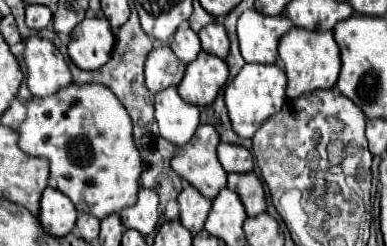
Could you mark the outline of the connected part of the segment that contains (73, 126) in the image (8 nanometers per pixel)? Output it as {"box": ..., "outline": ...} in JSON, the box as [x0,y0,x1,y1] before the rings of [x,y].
{"box":[17,85,143,219],"outline":[[[71,85],[69,89],[61,89],[61,93],[55,93],[53,97],[31,99],[27,103],[27,121],[17,131],[21,135],[19,145],[25,153],[47,157],[49,179],[57,181],[57,189],[73,201],[79,213],[89,213],[97,219],[105,219],[137,203],[143,165],[133,143],[131,119],[121,101],[117,101],[117,97],[103,85]]]}

